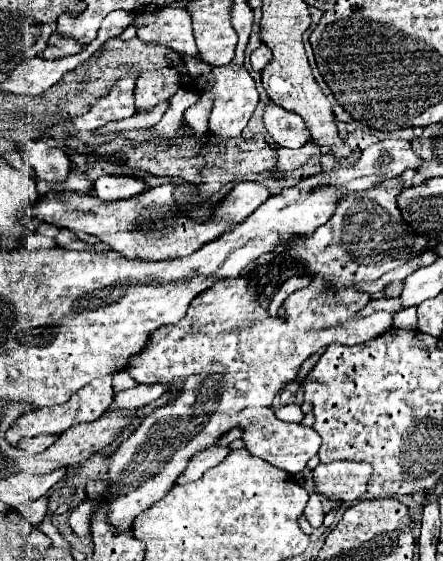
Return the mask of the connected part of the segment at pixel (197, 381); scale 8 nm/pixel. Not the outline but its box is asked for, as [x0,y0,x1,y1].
[107,177,427,533]

